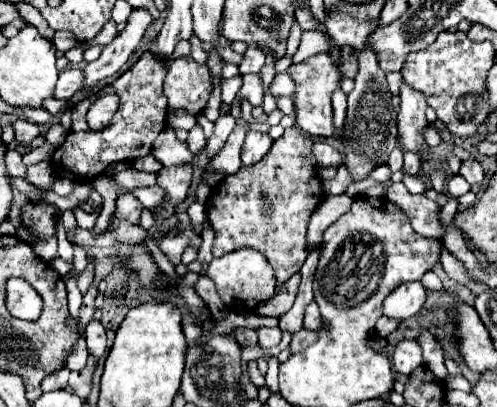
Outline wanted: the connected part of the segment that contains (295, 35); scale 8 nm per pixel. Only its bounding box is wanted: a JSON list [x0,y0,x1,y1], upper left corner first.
[285,22,302,58]

